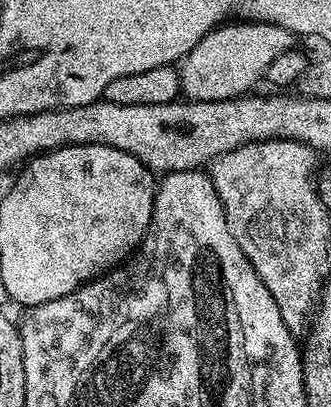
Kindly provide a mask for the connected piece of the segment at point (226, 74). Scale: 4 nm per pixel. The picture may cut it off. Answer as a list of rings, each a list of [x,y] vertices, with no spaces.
[[[240,20],[239,25],[223,23],[206,33],[178,62],[179,88],[188,101],[228,101],[250,94],[260,80],[264,80],[269,63],[277,55],[296,48],[296,34],[285,27],[277,27],[264,21]]]

